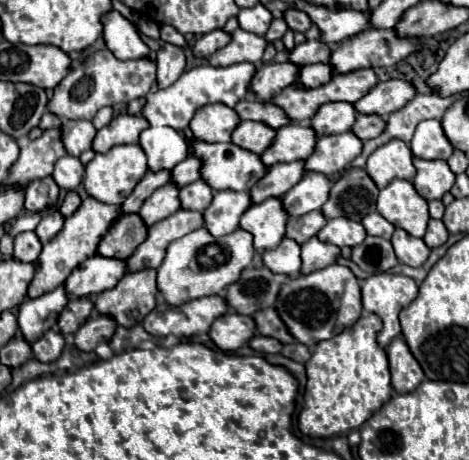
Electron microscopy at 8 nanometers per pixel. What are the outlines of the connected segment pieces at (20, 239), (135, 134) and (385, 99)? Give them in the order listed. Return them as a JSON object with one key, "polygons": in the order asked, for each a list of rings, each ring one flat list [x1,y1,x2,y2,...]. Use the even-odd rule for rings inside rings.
{"polygons":[[[25,231,25,233,19,233,15,237,15,253,13,253,13,257,17,261,29,263,29,261,35,261,39,257,41,249,43,249,43,245,41,245,37,233,35,231]],[[117,115,113,121,97,131,97,137,93,141,95,153,105,153,115,145,125,143,139,143,139,135,143,129,149,127,149,121,143,115]],[[391,79,385,83,377,83,363,99,355,103,355,109,363,115,383,115,387,117,393,111,399,111,415,97,415,87,403,79]]]}

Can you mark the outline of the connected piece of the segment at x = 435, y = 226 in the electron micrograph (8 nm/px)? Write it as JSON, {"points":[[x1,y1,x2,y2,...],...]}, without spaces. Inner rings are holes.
{"points":[[431,219,429,225,427,225,427,233,425,233,423,241,427,243,429,249,435,249,435,247,443,245,447,241,447,237,449,237,449,233,447,233,445,225,441,221,437,221,437,219]]}

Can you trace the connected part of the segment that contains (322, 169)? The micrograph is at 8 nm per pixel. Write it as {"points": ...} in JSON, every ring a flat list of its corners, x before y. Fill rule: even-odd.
{"points":[[351,131,319,137,313,155,305,161,305,169,325,175,343,171,361,153,361,149,361,139]]}

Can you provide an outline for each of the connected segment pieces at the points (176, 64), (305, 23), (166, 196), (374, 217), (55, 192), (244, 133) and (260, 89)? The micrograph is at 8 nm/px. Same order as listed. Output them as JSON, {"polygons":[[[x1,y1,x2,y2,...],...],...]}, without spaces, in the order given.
{"polygons":[[[139,31,139,35,143,37,143,41,157,55,157,85,159,85,159,89,165,89,165,87,173,85,179,79,179,75,183,73,183,69,185,69,183,49,181,47,175,47,171,43,165,43,165,41,149,39,141,31]],[[299,9,287,11,285,13,285,21,287,21,291,31,299,31,299,33,307,33,309,27,311,27,311,19,303,11,299,11]],[[167,183,163,187,159,187,149,199,147,203,143,203,139,215,143,217,143,221,147,225,157,223,159,219,165,219,169,215,173,215,175,211,181,209,181,201,179,201,179,185,177,183]],[[379,213,367,215,361,223,363,223,367,235,375,235,375,237,383,237,383,239,391,239,391,235,395,231,395,227,385,217,381,217]],[[43,177,35,179,27,185,27,195,25,195,25,209,39,213,53,205,59,197,59,187,53,181,53,177]],[[241,121,235,131,233,131,233,143,255,151,255,153,263,153,275,139,277,129,269,127,263,121]],[[285,61,285,63,265,63,259,67,257,75,251,83,251,93,255,93,259,99,271,99,271,95,277,95,283,87,289,87,299,81,301,67]]]}

